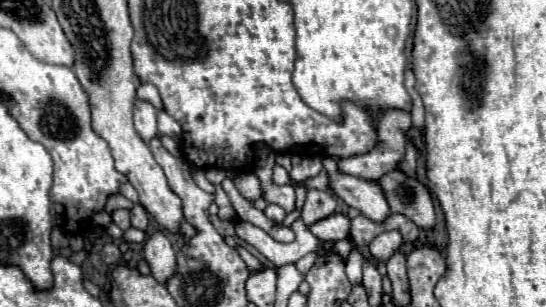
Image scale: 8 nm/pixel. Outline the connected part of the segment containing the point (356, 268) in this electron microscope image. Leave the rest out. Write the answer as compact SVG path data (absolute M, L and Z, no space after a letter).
M358 249L350 251L348 263L346 263L346 275L350 279L352 285L360 285L360 277L362 277L362 255L358 253Z

